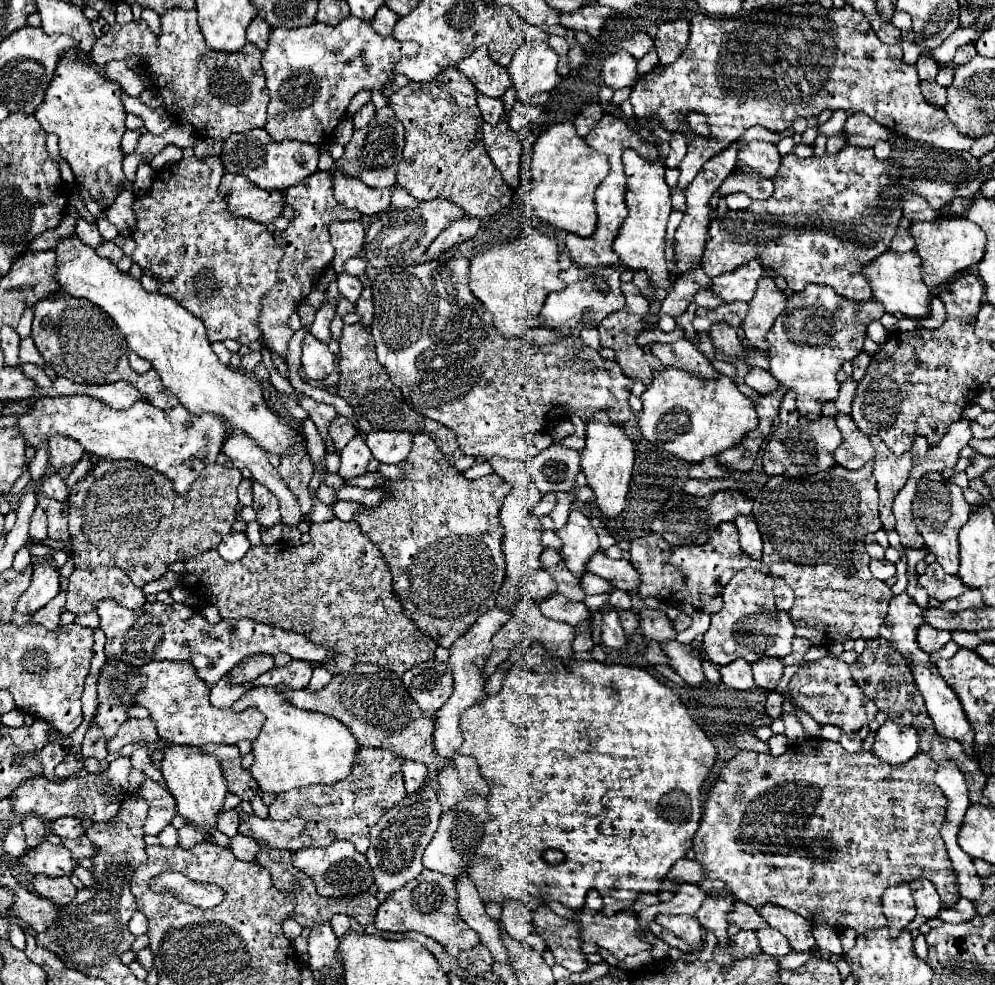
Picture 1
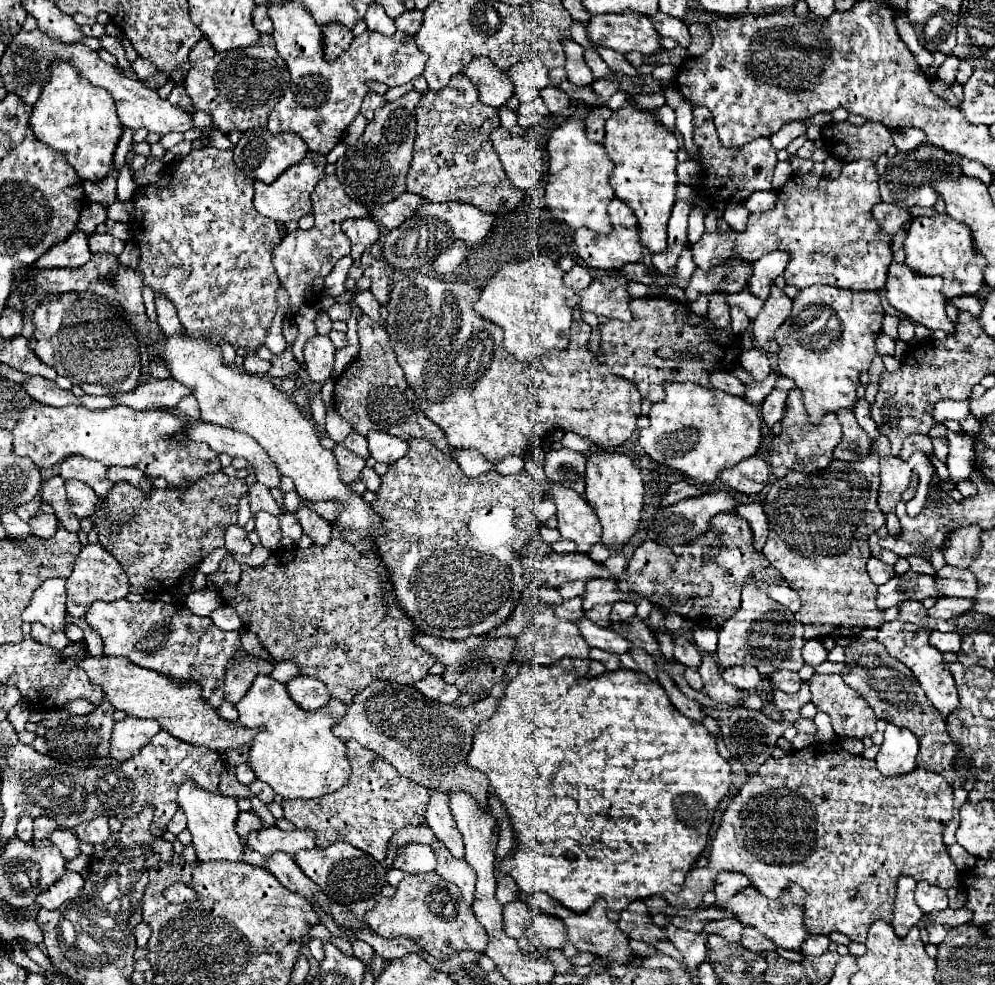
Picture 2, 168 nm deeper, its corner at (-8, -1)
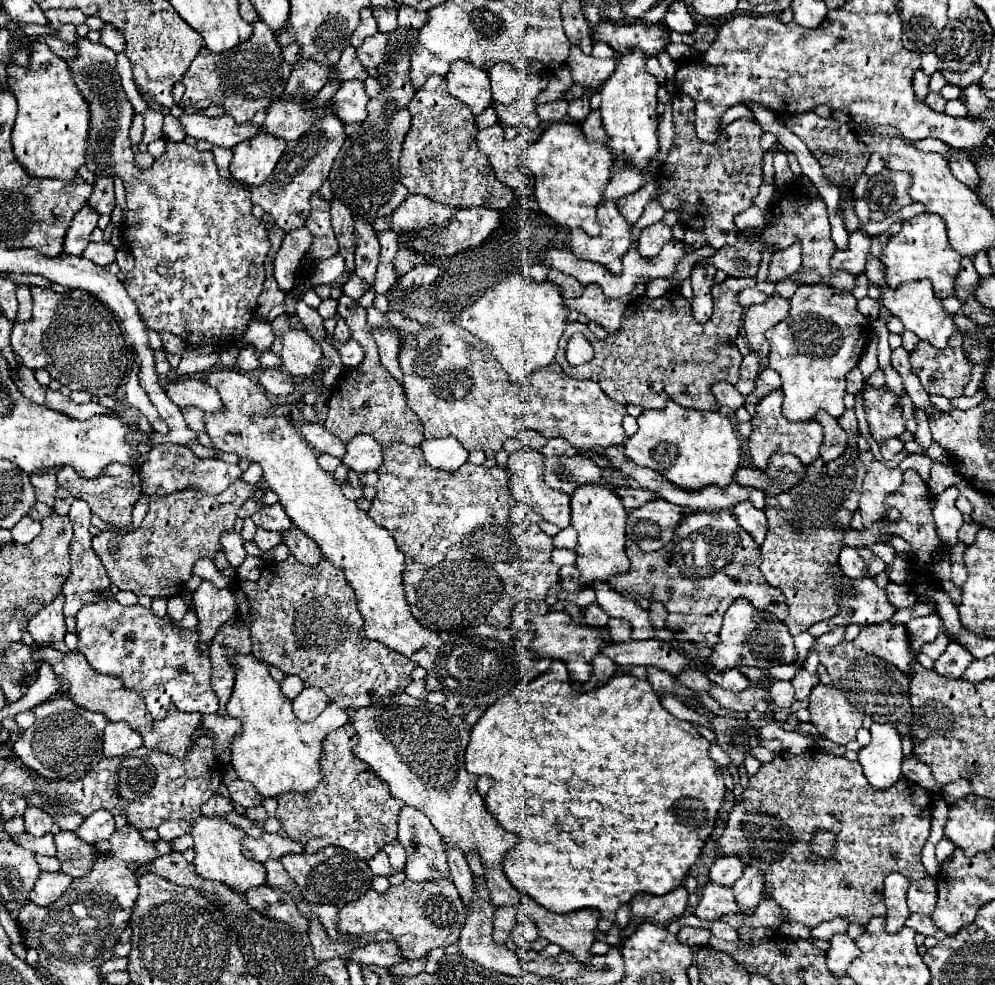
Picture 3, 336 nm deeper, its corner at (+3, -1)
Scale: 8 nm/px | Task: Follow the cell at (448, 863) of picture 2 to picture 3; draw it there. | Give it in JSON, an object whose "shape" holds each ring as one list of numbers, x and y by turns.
{"shape":[[405,805,399,811,399,837,397,841,405,847,407,863,405,863,405,875,409,881,433,881,433,879,445,879,449,877,447,867,447,855,441,841,441,835,431,827,431,821,417,809]]}

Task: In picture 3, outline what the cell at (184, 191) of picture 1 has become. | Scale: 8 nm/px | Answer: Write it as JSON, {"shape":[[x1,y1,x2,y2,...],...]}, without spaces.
{"shape":[[85,37,77,39,75,49,77,55,69,61,69,69,79,93,89,103,91,115,85,165,95,173,95,177,119,177,125,185,127,219,121,233,127,249,135,257,135,269,127,273,125,287,131,299,139,305,145,327,157,333,179,335,189,345,221,345,227,341,239,341,257,309,257,299,265,281,265,259,271,247,263,221,255,219,251,213,253,203,247,187,223,179,217,173,213,153,197,151,187,143,167,141,165,153,159,155,149,169,135,167,135,155,129,141,129,127,135,109,123,91,115,51,101,43,91,43]]}

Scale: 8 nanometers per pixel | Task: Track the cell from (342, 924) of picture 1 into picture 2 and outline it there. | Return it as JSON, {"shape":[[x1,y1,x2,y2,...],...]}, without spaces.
{"shape":[[352,941,352,951,358,959,362,959,366,965,370,965,370,959,374,955,374,949,364,941]]}

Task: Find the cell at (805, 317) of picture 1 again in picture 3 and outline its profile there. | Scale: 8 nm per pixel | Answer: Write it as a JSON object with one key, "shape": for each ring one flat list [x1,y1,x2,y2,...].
{"shape":[[803,285,791,297,789,317,771,327,765,337,771,345,769,367,775,369,783,379,783,417,787,421,811,421,819,409,827,411,831,417,841,417,845,411,843,395,845,395,845,375,857,365,865,341,861,337,869,337,871,327,869,319,865,319,857,311,857,299,849,291,835,291,829,285]]}

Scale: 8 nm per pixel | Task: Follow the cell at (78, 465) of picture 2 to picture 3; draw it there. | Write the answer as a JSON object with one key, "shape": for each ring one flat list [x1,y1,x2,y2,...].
{"shape":[[113,463,111,467,107,467,103,471,103,475,99,475,97,479,83,479,79,477,71,467,61,467,57,471,57,483,59,487,67,489,73,497,83,499,89,503,91,511,95,515,99,515,107,525,117,525,121,529,133,531,131,525,131,511,133,505,137,503,137,499,141,497,141,487,139,487,139,471,133,467,123,467,121,463]]}

